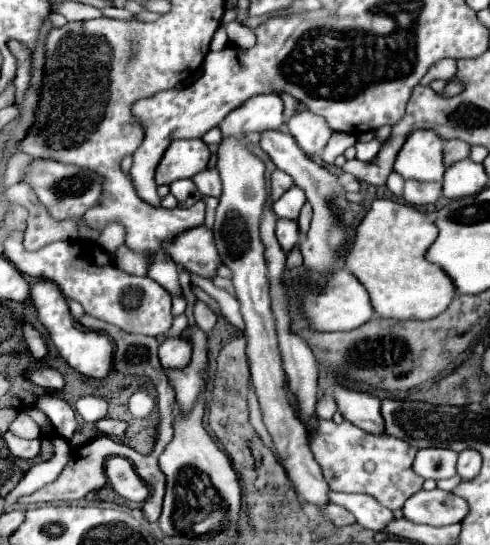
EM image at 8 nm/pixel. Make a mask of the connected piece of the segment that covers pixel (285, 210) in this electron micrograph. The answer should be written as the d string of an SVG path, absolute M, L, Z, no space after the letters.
M290 188L280 200L274 202L274 212L278 218L286 218L286 220L298 220L300 208L304 206L306 196L304 192L300 192L300 188Z

